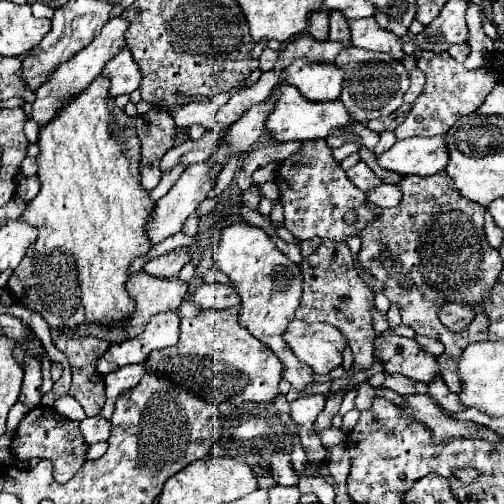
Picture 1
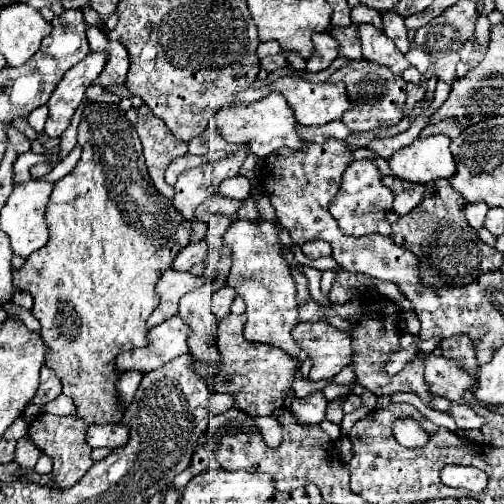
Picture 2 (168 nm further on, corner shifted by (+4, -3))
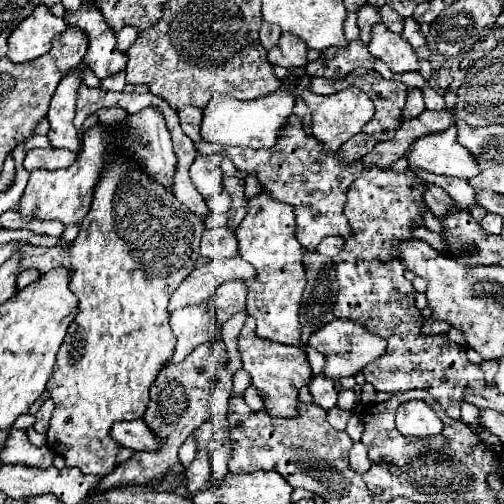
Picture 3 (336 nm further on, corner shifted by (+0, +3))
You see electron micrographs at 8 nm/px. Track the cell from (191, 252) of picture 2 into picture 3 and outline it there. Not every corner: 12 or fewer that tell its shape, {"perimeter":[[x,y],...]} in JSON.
{"perimeter":[[229,228],[205,230],[201,256],[231,258],[237,238]]}

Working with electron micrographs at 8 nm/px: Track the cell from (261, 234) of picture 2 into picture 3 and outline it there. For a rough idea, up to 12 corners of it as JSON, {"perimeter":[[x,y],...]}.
{"perimeter":[[267,192],[235,230],[257,336],[301,346],[295,212]]}

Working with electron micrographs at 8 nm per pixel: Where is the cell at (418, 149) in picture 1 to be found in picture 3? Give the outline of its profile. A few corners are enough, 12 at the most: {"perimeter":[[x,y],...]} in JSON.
{"perimeter":[[457,128],[417,138],[409,168],[463,180],[479,174]]}

